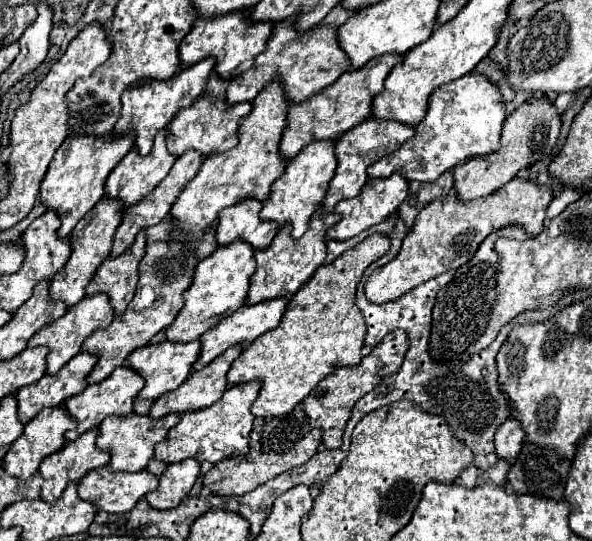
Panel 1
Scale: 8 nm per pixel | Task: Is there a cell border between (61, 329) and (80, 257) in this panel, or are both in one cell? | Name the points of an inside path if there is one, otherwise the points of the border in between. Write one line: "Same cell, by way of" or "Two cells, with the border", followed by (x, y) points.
Two cells, with the border (68, 308), (72, 307), (73, 305), (77, 305), (77, 303), (80, 303), (86, 296)

